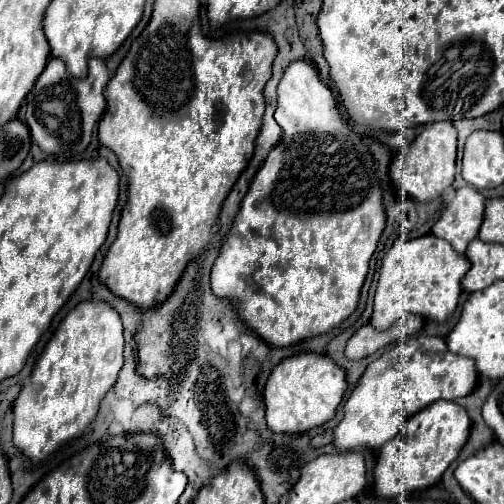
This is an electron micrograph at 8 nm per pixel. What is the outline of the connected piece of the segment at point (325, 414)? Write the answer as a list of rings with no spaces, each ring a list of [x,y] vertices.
[[[299,353],[283,359],[269,375],[263,389],[265,421],[273,433],[305,433],[335,417],[347,389],[345,371],[327,355]]]

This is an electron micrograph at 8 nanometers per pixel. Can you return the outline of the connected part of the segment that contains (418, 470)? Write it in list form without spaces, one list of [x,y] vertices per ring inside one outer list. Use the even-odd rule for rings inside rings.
[[[438,400],[415,413],[395,439],[379,449],[373,471],[373,488],[378,497],[389,499],[403,491],[417,491],[435,485],[445,469],[457,459],[461,447],[469,437],[471,419],[467,411],[455,402]]]

